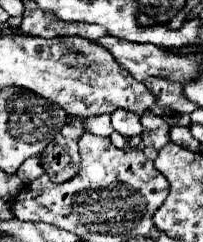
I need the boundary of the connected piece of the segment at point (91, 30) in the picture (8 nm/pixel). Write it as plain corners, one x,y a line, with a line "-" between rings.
80,23
82,25
82,31
80,31
80,37
86,37
86,39
100,39
106,35
106,29
98,27
98,25
90,25
90,23

